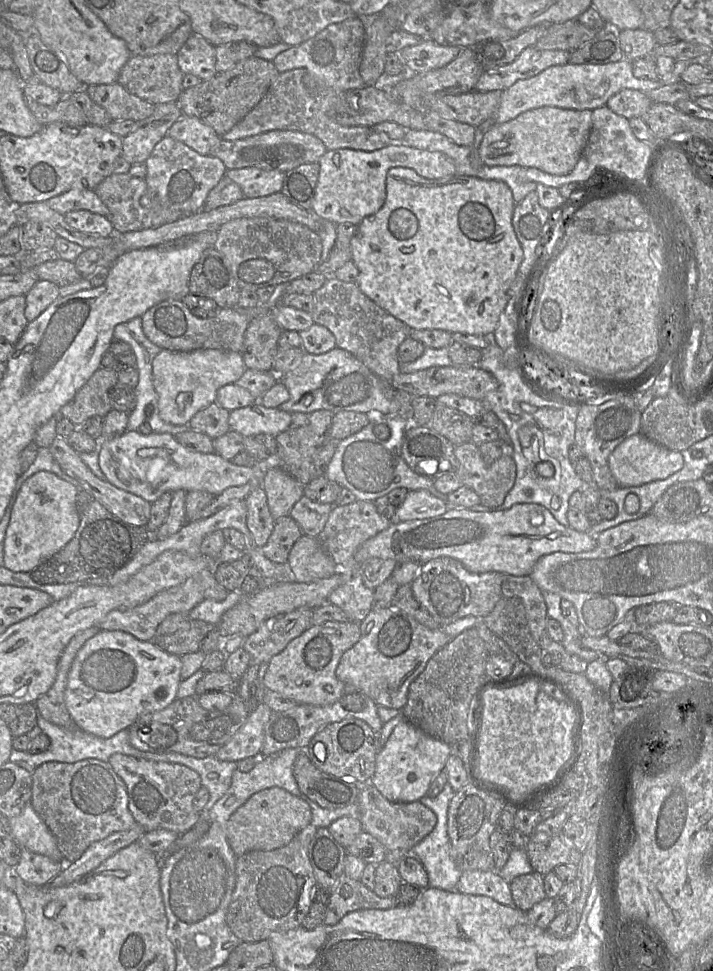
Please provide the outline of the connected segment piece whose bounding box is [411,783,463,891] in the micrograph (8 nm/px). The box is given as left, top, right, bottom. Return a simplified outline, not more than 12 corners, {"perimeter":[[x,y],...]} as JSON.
{"perimeter":[[447,783],[419,801],[437,817],[411,854],[425,867],[429,886],[456,890],[461,871],[451,856]]}

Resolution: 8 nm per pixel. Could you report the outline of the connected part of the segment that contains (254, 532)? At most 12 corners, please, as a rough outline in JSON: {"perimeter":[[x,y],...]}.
{"perimeter":[[263,487],[246,498],[247,526],[258,548],[275,525]]}

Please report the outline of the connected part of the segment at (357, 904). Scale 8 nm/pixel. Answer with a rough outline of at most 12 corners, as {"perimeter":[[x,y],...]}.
{"perimeter":[[343,873],[330,894],[324,924],[350,912],[390,909],[397,896],[380,897]]}

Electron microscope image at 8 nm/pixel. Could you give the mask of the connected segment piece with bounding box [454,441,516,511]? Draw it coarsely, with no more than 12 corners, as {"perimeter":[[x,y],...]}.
{"perimeter":[[473,441],[456,445],[463,486],[497,510],[516,480],[513,457],[489,464]]}

